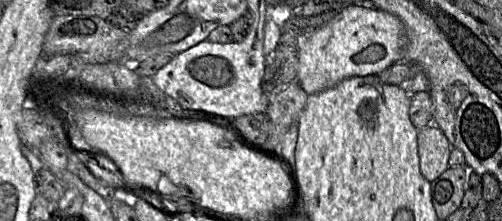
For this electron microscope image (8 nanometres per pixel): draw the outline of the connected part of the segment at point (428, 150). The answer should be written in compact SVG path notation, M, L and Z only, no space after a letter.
M436 125L418 130L417 148L421 174L429 182L438 178L449 167L452 146Z

